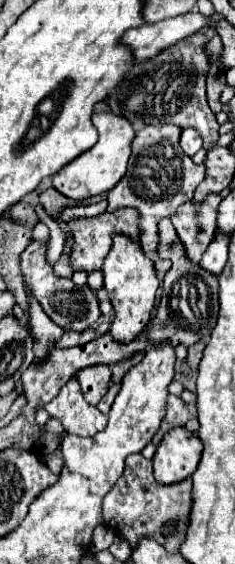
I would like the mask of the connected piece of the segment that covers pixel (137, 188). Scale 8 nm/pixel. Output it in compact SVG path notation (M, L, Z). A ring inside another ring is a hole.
M174 124L146 126L138 130L134 138L132 158L128 162L128 174L120 180L120 186L116 186L116 190L108 192L108 212L122 206L134 206L140 210L142 214L140 246L146 254L158 252L160 246L158 222L162 218L172 218L178 206L186 204L192 198L196 186L204 180L204 166L196 166L192 158L186 156L184 150L180 148L180 132L182 128Z

